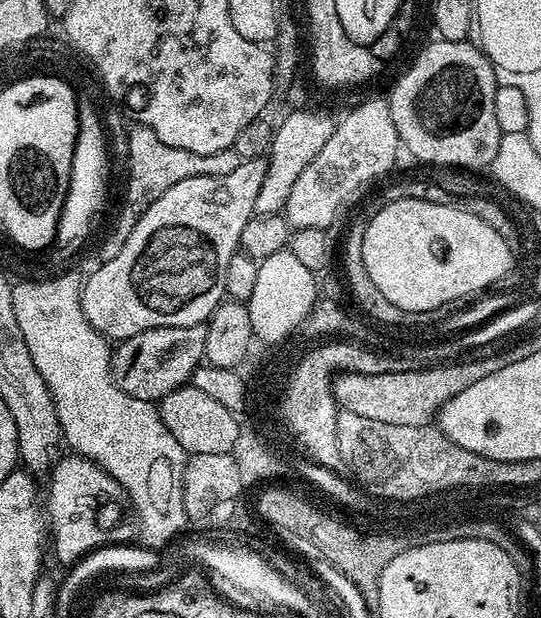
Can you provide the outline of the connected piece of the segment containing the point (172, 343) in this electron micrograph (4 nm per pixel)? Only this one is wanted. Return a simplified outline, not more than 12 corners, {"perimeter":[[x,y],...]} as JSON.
{"perimeter":[[206,325],[122,339],[115,383],[158,403],[204,359]]}

